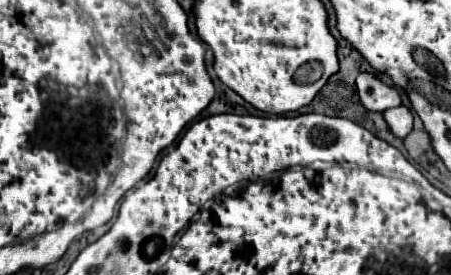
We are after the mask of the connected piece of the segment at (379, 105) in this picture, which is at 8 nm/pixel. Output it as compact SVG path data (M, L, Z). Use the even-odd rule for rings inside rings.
M368 72L358 74L356 90L358 90L360 102L368 110L374 110L374 112L384 112L386 108L394 108L394 106L402 104L400 92L394 86L384 84L380 78L376 78L374 74L368 74Z

